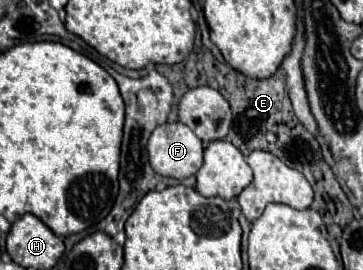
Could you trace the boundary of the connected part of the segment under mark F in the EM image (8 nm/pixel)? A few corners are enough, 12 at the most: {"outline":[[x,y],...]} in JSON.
{"outline":[[185,123],[159,125],[147,143],[163,177],[203,165],[203,143]]}

